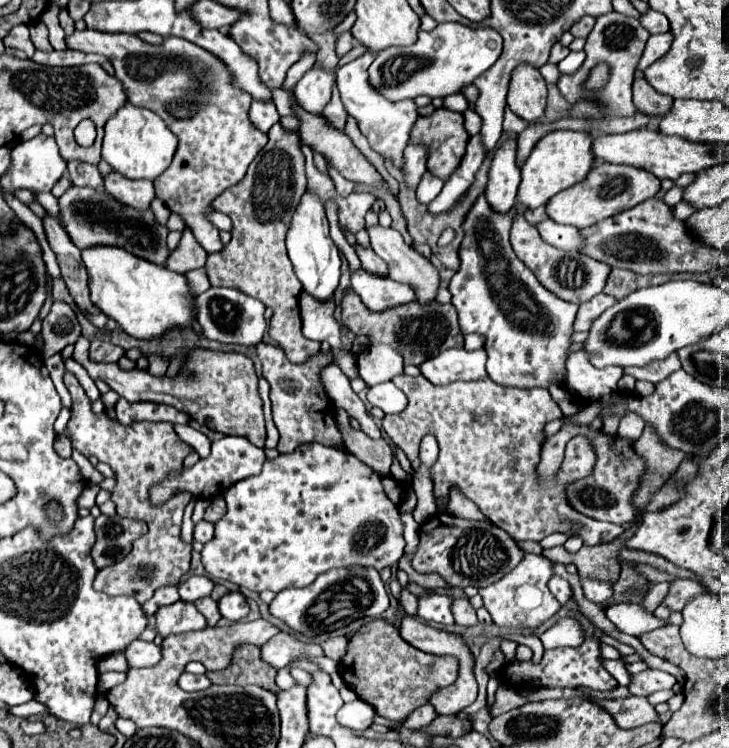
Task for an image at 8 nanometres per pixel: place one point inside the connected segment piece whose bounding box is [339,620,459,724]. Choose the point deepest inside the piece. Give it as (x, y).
(395, 678)

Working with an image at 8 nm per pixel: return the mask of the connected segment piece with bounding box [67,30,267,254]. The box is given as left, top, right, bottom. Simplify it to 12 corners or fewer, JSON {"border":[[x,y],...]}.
{"border":[[83,30],[129,102],[177,136],[155,196],[222,250],[205,220],[267,144],[251,98],[183,38]]}

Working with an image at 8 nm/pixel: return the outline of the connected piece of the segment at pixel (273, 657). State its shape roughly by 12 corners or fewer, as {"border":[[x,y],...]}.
{"border":[[279,632],[261,646],[261,660],[285,668],[295,656],[324,655],[319,644]]}

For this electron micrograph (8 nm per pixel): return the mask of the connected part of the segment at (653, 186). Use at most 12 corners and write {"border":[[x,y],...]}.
{"border":[[595,164],[549,200],[559,224],[587,228],[661,190],[649,170]]}

